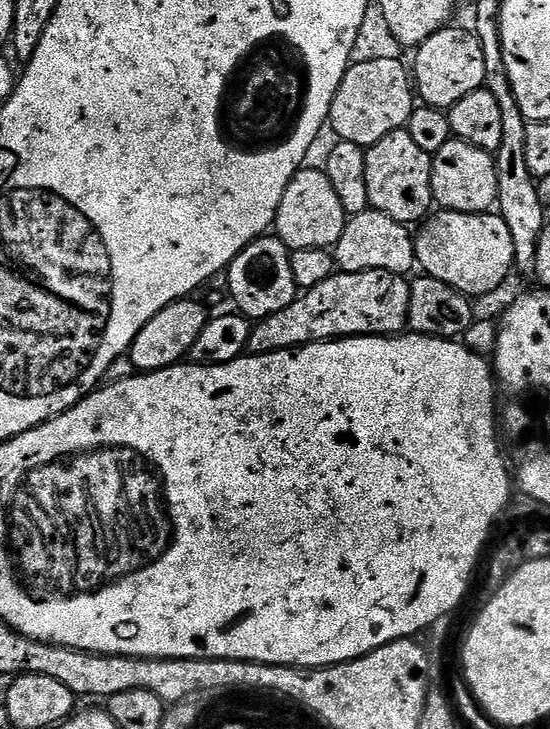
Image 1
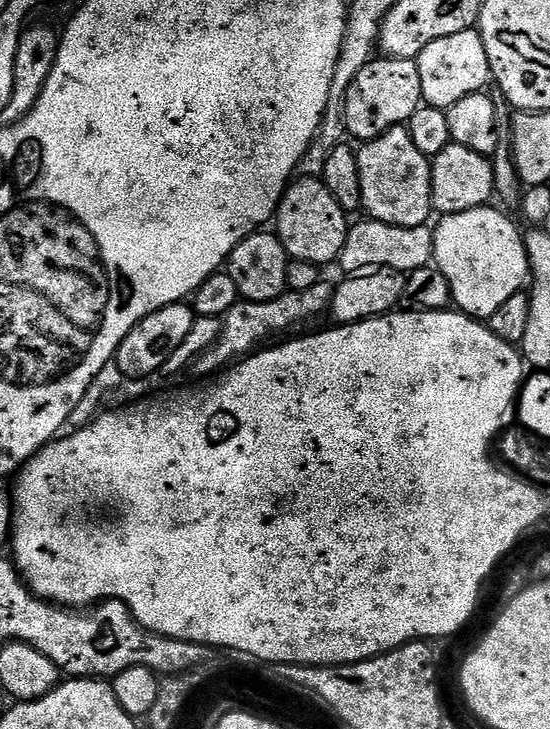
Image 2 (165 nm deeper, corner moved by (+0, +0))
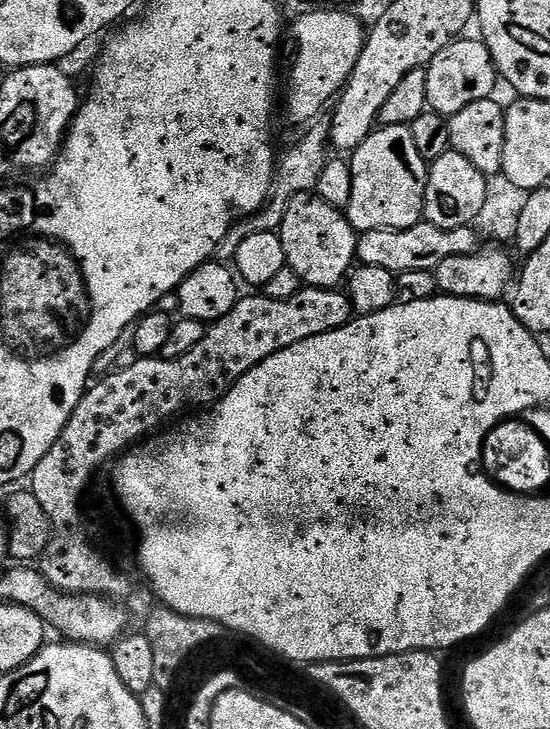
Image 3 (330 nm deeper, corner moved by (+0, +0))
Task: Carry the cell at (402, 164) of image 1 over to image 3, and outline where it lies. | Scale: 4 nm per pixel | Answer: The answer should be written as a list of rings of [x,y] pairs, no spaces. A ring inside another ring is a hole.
[[[408,125],[377,127],[351,153],[350,163],[354,194],[350,194],[346,215],[357,233],[406,230],[424,220],[424,195],[430,164],[418,154]]]

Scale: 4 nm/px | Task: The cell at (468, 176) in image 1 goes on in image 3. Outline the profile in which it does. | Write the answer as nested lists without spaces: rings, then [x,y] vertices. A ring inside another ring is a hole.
[[[449,150],[442,158],[431,161],[424,195],[424,220],[442,230],[458,230],[475,225],[475,220],[490,204],[490,180],[470,158]]]

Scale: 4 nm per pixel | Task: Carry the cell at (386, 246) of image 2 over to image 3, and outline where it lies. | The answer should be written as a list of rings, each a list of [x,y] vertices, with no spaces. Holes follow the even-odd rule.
[[[421,222],[406,230],[370,230],[363,233],[356,242],[356,260],[360,264],[382,266],[382,270],[390,270],[394,274],[406,270],[433,271],[446,258],[465,256],[477,251],[476,236],[471,227],[458,230],[442,230],[438,226]]]

